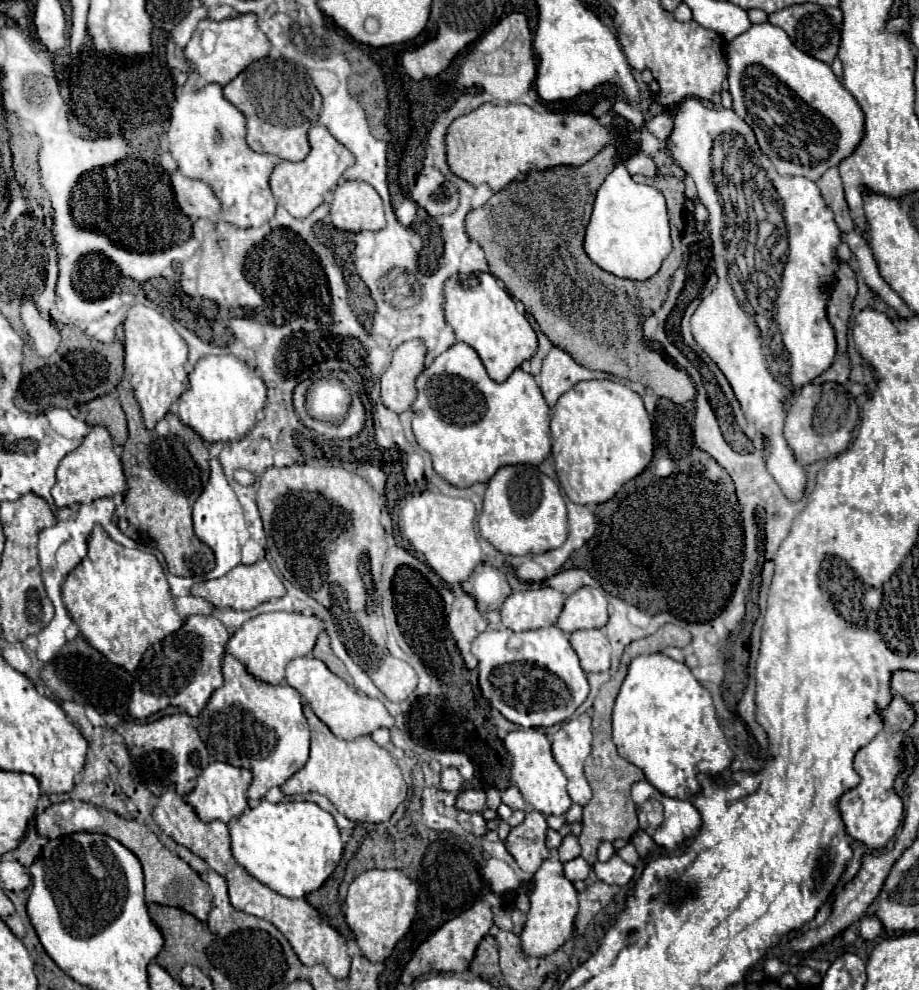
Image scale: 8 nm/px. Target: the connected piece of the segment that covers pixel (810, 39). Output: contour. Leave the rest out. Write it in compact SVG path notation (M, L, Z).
M798 4L798 6L790 6L790 8L770 14L768 22L782 28L802 52L826 64L832 64L832 60L836 58L838 44L840 44L840 26L842 26L840 8L822 8L818 4Z

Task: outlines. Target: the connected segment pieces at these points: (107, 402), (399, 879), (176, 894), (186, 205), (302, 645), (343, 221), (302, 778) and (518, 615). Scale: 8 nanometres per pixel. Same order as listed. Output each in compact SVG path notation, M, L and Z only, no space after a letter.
M114 394L94 398L86 404L80 404L72 410L72 414L86 424L100 424L106 426L108 432L112 434L112 440L116 446L124 446L128 438L128 426L126 426L126 414L120 406L120 400Z
M366 870L348 888L346 922L370 962L384 962L408 932L418 902L418 886L402 870Z
M68 802L68 808L60 806L60 804L48 806L36 818L36 828L46 838L58 838L58 836L82 832L82 830L100 832L100 834L108 834L108 836L116 838L128 850L132 850L138 856L138 860L142 862L144 882L146 882L146 902L158 902L158 904L164 904L164 906L182 908L182 910L190 912L192 916L196 916L200 922L206 924L208 914L212 910L212 896L210 896L208 884L198 876L198 872L186 860L182 860L180 856L170 852L144 822L126 820L126 818L120 818L118 814L114 814L114 812L108 812L104 808L98 810L98 808L88 806L84 802L82 804L80 802Z
M180 170L172 172L172 186L182 212L190 218L210 218L216 222L220 218L220 202L214 196L212 188L200 180L192 180L180 174Z
M264 612L244 622L242 628L232 634L226 650L242 660L242 664L250 668L250 674L266 680L268 684L282 684L286 664L298 656L308 656L322 630L324 624L318 616L304 616L300 612Z
M342 182L334 190L330 204L332 224L338 230L362 232L386 226L384 208L378 192L366 182Z
M304 704L304 714L312 732L310 758L292 778L280 786L280 790L296 801L298 794L320 792L338 808L340 814L354 822L388 822L398 804L406 800L408 792L394 756L380 748L372 736L360 736L352 742L336 738L312 712L310 704Z
M554 588L512 592L500 608L502 624L514 632L556 624L566 596Z

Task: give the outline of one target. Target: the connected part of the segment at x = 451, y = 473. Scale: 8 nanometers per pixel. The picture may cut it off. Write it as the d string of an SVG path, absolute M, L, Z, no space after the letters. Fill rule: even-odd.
M456 342L424 368L416 380L416 390L418 398L412 404L412 430L416 442L430 452L434 470L456 488L488 482L498 468L508 464L538 466L550 454L550 408L532 374L526 374L522 368L516 368L506 382L498 384L488 376L476 350L464 342Z

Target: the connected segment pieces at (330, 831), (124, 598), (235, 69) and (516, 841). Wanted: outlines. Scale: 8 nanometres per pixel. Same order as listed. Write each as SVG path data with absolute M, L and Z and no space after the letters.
M260 800L258 806L230 822L230 836L236 862L286 898L304 898L318 890L338 866L344 850L334 816L308 800L280 804Z
M100 524L92 530L86 560L78 564L64 582L62 600L88 644L128 672L136 670L144 652L154 642L164 640L182 626L164 568L156 556L138 548L124 548L114 542Z
M240 14L236 18L228 20L212 20L206 18L198 24L196 34L184 48L184 56L192 66L198 70L198 82L196 86L202 88L210 82L216 82L220 86L226 86L232 78L236 78L248 64L254 60L266 58L270 52L270 40L268 36L258 28L258 18L254 14Z
M530 812L526 814L526 820L512 828L504 840L508 852L524 872L534 874L540 864L550 858L550 850L546 848L546 830L546 816L540 812Z

